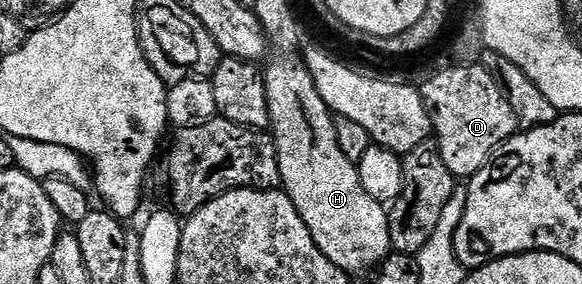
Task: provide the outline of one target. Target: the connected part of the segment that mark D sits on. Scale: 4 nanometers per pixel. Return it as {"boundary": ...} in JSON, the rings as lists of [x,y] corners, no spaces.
{"boundary":[[[479,63],[467,66],[451,66],[444,68],[437,76],[429,78],[422,84],[424,105],[432,123],[431,135],[440,150],[442,162],[446,162],[446,170],[450,170],[457,178],[471,178],[478,170],[482,170],[488,163],[493,152],[518,131],[518,121],[510,102],[506,98],[504,89],[495,80],[488,69]]]}

